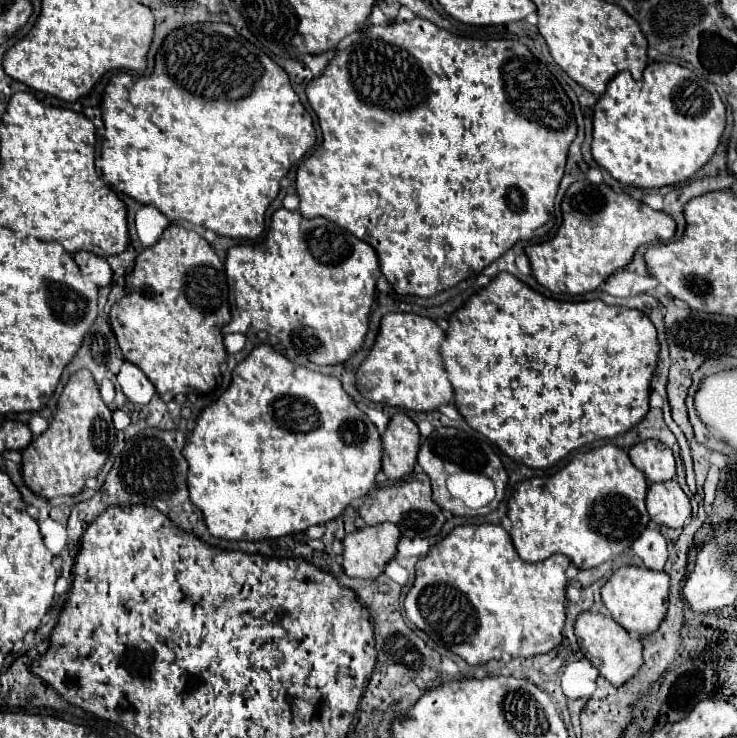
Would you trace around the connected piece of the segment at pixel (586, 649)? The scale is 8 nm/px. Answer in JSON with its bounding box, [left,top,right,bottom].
[575,611,643,687]

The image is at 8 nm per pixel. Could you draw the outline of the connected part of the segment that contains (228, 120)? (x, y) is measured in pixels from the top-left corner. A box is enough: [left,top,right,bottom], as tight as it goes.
[95,23,315,239]

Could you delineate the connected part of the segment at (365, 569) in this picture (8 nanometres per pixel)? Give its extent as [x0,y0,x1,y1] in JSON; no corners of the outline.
[343,523,401,579]

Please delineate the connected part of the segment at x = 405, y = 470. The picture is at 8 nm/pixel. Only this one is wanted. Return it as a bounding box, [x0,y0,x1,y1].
[381,413,419,481]

